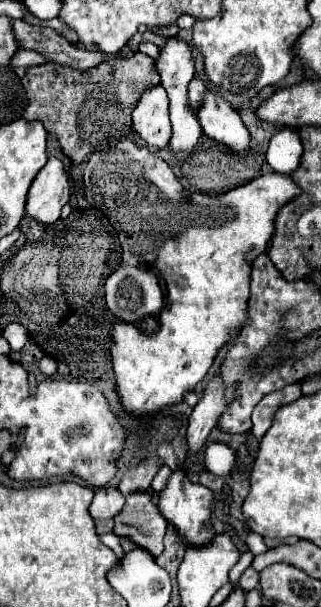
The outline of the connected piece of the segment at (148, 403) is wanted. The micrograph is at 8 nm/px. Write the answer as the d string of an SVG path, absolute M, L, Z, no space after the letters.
M272 172L258 176L252 182L242 184L216 198L216 206L232 206L232 210L236 210L236 218L232 218L232 222L224 222L224 226L188 226L184 234L168 238L168 242L160 246L160 250L156 252L154 266L166 280L168 288L166 304L162 308L160 318L160 330L156 334L147 335L134 324L118 320L110 332L112 336L110 356L118 382L118 394L128 412L142 416L142 414L154 414L164 406L178 404L182 402L184 394L192 390L208 374L218 352L234 340L238 330L248 320L252 260L268 252L274 236L274 222L280 208L300 194L302 190L294 184L294 180L288 174Z

